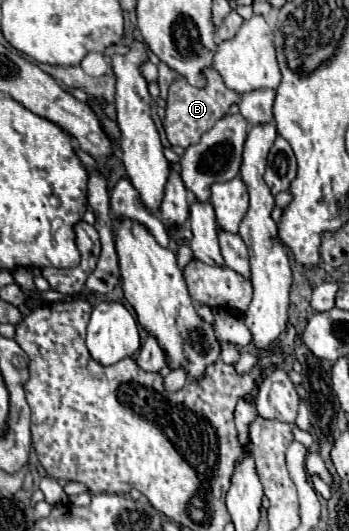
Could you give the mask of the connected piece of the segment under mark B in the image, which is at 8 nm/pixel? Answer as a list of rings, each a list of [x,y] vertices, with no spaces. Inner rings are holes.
[[[207,68],[205,70],[205,76],[207,76],[207,86],[205,88],[191,86],[185,78],[175,80],[171,84],[171,88],[169,88],[169,96],[167,96],[167,116],[163,118],[163,128],[167,132],[167,140],[173,146],[189,148],[191,144],[197,144],[201,140],[201,134],[205,134],[209,128],[213,128],[213,124],[233,104],[237,104],[241,100],[241,94],[233,94],[233,90],[229,90],[221,82],[221,76],[217,74],[217,70]]]

